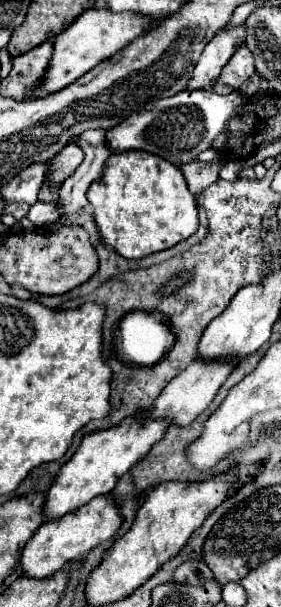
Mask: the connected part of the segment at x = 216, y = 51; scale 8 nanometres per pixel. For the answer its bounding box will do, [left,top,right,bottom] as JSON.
[186,26,244,90]

